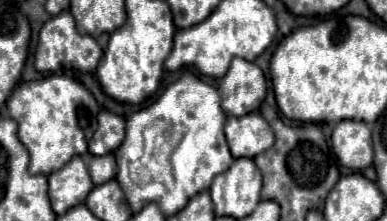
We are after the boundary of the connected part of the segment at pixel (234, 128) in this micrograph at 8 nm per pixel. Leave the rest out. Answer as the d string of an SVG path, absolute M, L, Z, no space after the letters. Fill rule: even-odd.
M250 112L246 116L230 116L224 128L230 152L234 158L254 158L274 144L274 132L260 116L260 112Z

